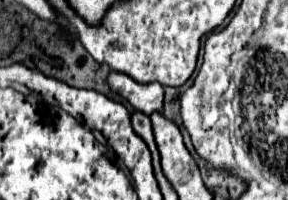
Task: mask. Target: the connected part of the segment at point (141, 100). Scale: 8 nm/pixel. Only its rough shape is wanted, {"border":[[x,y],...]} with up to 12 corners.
{"border":[[110,73],[112,91],[144,115],[162,113],[164,87]]}

